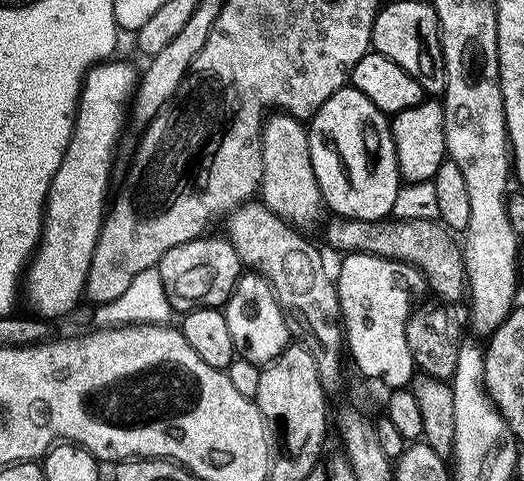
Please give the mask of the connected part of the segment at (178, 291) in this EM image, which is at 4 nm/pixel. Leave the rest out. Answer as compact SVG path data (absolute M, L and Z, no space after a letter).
M200 237L171 249L163 257L159 270L163 277L163 289L167 289L167 301L171 301L178 316L184 317L200 307L224 308L241 280L243 264L228 238Z

